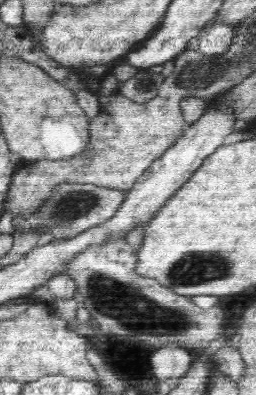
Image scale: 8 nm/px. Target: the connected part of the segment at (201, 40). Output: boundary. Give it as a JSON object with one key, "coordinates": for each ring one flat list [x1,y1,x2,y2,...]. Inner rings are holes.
{"coordinates":[[212,21,194,38,192,46,204,55,219,55,225,53,231,45,235,28,226,23]]}

